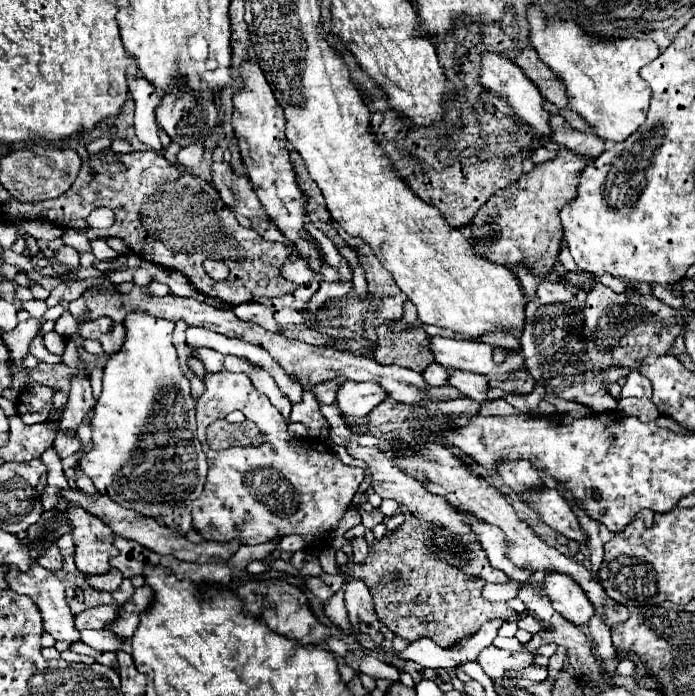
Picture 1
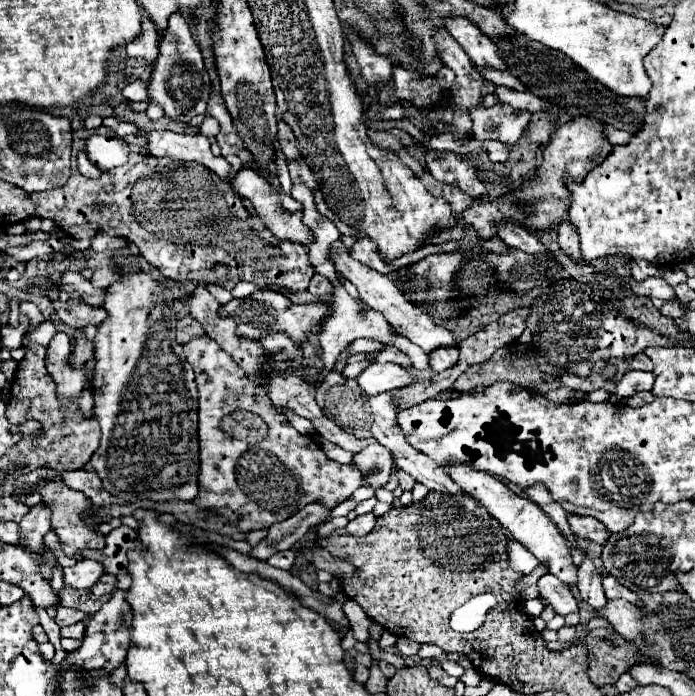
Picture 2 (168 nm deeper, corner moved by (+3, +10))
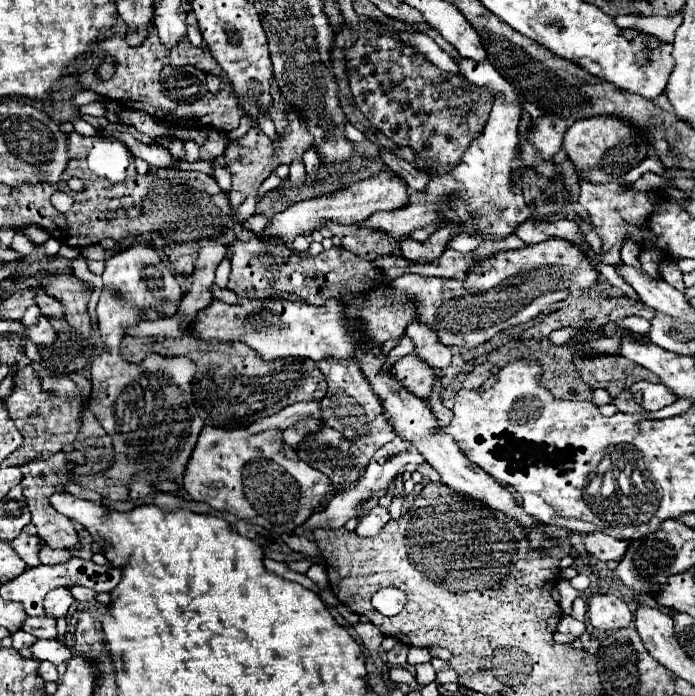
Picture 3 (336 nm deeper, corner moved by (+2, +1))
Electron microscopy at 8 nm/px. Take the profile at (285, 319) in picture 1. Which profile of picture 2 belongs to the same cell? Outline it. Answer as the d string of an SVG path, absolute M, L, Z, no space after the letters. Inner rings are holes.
M336 280L334 284L334 290L332 290L332 308L330 308L330 314L320 322L318 330L316 330L316 338L322 346L322 360L324 360L324 370L320 372L322 376L326 376L334 364L336 364L336 358L340 356L340 352L356 338L368 338L368 340L376 340L376 342L384 342L384 344L390 344L390 346L396 346L398 350L402 350L410 360L412 360L412 366L416 370L428 370L430 364L428 364L428 354L424 354L418 346L414 346L408 338L404 338L402 334L398 332L392 332L390 330L392 326L382 318L380 312L364 306L360 300L354 300L346 288L342 286L340 280Z

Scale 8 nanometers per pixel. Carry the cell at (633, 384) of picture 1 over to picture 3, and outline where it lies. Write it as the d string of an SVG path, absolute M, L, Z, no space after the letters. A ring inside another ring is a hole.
M637 381L633 387L631 387L631 393L641 393L643 395L643 403L641 407L645 411L659 411L667 405L673 405L677 401L677 397L673 395L673 391L665 385L653 385L649 381Z

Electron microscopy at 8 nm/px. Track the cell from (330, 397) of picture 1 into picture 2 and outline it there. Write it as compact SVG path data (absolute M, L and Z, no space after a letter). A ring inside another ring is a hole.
M354 354L354 356L348 358L348 362L346 362L344 370L342 370L342 376L344 376L344 378L356 378L356 374L358 374L364 366L368 366L366 356L364 356L364 354Z

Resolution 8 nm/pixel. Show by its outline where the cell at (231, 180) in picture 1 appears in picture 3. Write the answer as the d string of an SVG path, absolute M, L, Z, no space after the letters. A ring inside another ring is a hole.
M129 131L117 133L115 137L117 137L121 143L125 143L125 147L127 147L135 157L147 161L151 167L173 167L175 163L179 163L179 161L173 159L163 147L143 145L139 139L135 139L133 135L129 135Z

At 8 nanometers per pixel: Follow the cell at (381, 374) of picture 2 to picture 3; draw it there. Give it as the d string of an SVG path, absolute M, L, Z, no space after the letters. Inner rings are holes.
M409 353L403 359L399 359L395 363L397 367L397 375L401 375L401 379L405 379L405 387L409 387L409 391L413 391L415 395L421 397L429 397L435 379L439 377L439 371L435 371L431 365L427 365L417 353Z

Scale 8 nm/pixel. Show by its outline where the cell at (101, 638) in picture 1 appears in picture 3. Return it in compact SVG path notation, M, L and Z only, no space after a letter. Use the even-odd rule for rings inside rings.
M37 639L31 645L31 653L35 659L51 661L53 665L59 665L69 659L69 651L65 651L65 647L55 639Z

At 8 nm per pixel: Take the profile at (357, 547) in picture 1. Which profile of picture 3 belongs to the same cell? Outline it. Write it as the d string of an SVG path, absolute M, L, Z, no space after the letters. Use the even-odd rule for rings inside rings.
M373 507L371 511L363 513L363 519L357 525L357 535L361 537L377 537L383 525L389 521L389 511L385 507Z

